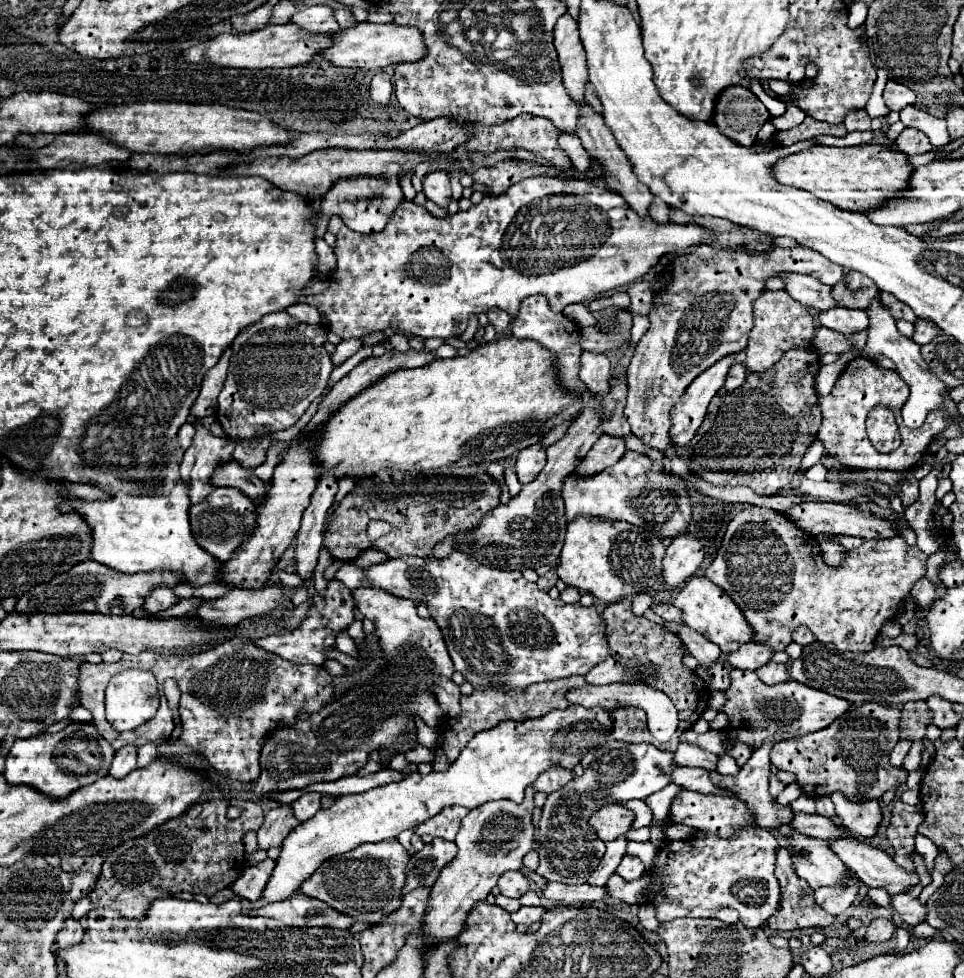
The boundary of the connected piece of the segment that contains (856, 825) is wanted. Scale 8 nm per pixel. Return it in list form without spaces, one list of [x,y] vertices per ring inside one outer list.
[[[832,794],[830,796],[836,814],[842,818],[842,824],[854,832],[860,838],[872,838],[878,832],[878,826],[882,822],[882,810],[878,802],[864,802],[864,804],[854,804],[848,802],[842,794]]]

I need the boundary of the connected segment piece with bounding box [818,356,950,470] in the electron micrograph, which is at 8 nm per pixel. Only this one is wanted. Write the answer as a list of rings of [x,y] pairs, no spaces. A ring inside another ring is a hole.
[[[864,356],[854,358],[846,370],[842,372],[842,376],[836,380],[832,392],[824,398],[818,398],[818,406],[822,410],[822,424],[820,424],[820,432],[818,432],[818,440],[824,444],[824,452],[828,456],[834,456],[840,460],[840,464],[848,466],[848,468],[874,468],[874,470],[908,470],[914,468],[918,464],[918,460],[922,458],[922,454],[926,452],[926,448],[930,446],[930,442],[934,440],[936,432],[948,428],[948,414],[944,410],[934,410],[928,414],[924,426],[912,430],[906,428],[900,416],[900,408],[904,406],[906,398],[908,398],[908,384],[892,370],[886,370],[878,364],[874,364],[872,360],[866,360]],[[884,404],[888,408],[892,408],[900,434],[902,434],[902,444],[898,450],[890,452],[890,454],[882,454],[878,452],[872,442],[868,440],[866,428],[864,428],[864,420],[868,416],[868,412],[878,406]]]

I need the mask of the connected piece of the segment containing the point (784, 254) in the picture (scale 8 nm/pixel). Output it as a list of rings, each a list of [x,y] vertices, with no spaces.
[[[694,246],[692,252],[672,258],[666,264],[666,272],[670,280],[654,294],[654,306],[648,314],[652,324],[638,342],[626,372],[628,404],[624,410],[632,434],[660,452],[670,444],[670,410],[692,380],[724,356],[746,348],[748,332],[752,330],[752,304],[766,290],[768,278],[798,272],[834,286],[844,276],[842,266],[804,246],[774,248],[760,256]]]

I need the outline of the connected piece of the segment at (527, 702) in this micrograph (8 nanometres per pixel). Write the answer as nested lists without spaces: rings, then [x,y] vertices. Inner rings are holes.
[[[580,676],[580,678],[562,678],[556,682],[538,682],[538,684],[530,684],[524,690],[516,690],[516,688],[474,690],[470,696],[460,698],[462,710],[456,718],[444,716],[442,722],[438,724],[440,744],[436,748],[440,748],[446,756],[446,760],[452,764],[458,758],[458,754],[462,752],[462,748],[466,746],[466,742],[470,742],[474,738],[474,734],[478,734],[482,730],[490,730],[492,726],[498,726],[500,722],[506,722],[506,720],[524,722],[528,718],[542,718],[552,710],[564,710],[568,706],[564,694],[570,688],[580,688],[584,684],[586,684],[586,680],[584,680],[584,676]]]

